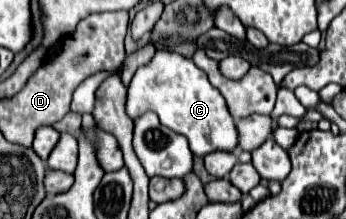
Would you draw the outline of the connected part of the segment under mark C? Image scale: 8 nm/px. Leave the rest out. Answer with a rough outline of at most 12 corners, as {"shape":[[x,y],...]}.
{"shape":[[174,51],[138,67],[126,113],[154,111],[194,155],[234,151],[236,121]]}

